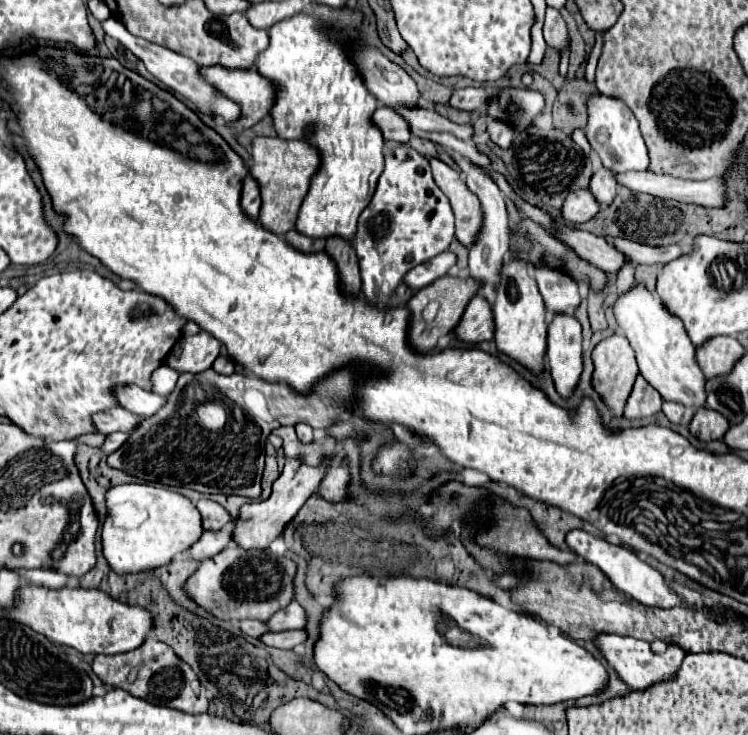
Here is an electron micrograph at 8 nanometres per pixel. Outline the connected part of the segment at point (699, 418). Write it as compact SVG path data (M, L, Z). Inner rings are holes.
M701 409L701 411L697 411L695 417L689 423L691 435L697 437L703 443L713 441L713 439L721 439L727 429L729 429L729 425L727 425L725 417L721 417L713 409Z

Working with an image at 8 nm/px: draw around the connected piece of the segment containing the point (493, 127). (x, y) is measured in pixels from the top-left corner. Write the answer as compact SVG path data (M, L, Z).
M491 121L489 127L487 127L487 131L489 131L491 141L493 141L497 147L509 149L511 139L513 139L513 127L509 127L507 123L501 125L501 121Z

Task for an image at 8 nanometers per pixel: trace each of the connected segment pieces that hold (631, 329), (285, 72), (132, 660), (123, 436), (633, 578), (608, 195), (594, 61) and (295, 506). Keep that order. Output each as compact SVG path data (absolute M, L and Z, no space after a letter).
M643 285L631 287L615 303L613 311L619 323L619 331L629 339L635 349L641 375L661 393L665 401L677 401L689 405L695 411L707 407L705 403L705 375L695 359L695 347L691 345L683 323L673 317L661 303L661 299L647 291Z
M313 5L313 13L299 13L295 17L289 17L289 19L283 19L283 21L277 21L275 25L269 27L269 45L265 51L261 51L257 55L257 61L255 61L255 69L267 77L273 87L277 89L275 93L275 103L271 107L271 117L273 117L273 127L277 131L277 135L281 139L305 139L309 143L313 143L313 147L317 149L319 157L321 157L321 163L319 163L319 169L317 173L313 175L311 179L311 185L309 185L309 193L299 209L299 217L297 217L297 223L295 223L295 231L299 231L301 235L307 235L307 237L313 237L313 239L329 239L329 237L341 237L341 239L347 239L347 241L353 241L355 237L355 231L357 231L357 219L361 215L361 211L369 205L373 193L375 193L375 185L377 185L377 179L381 175L381 169L383 169L383 135L381 131L371 123L371 115L373 111L377 109L377 99L367 91L365 83L361 81L361 75L357 73L357 67L353 63L349 63L349 51L347 51L347 39L353 35L353 37L359 37L359 25L361 25L361 13L359 11L351 11L347 7L343 9L329 9L325 5Z
M147 639L141 647L129 653L97 655L93 661L93 671L105 685L125 689L131 695L151 701L155 705L173 707L185 713L205 713L209 709L209 699L195 671L185 661L181 661L169 645L155 639Z
M111 433L103 445L103 451L105 453L113 453L115 449L119 449L125 441L129 439L129 433Z
M581 529L567 533L567 545L573 553L583 557L587 563L597 565L611 579L611 583L617 589L621 589L625 595L633 597L635 601L641 601L643 605L649 605L649 607L661 607L661 609L671 609L671 607L677 607L681 603L681 597L665 585L663 575L657 569L653 569L651 565L647 565L645 561L641 561L633 551L619 547L619 545L611 545L611 543L597 539Z
M599 169L589 183L589 191L593 193L593 197L597 199L597 203L601 207L609 207L615 199L617 193L617 181L613 179L613 171L609 169Z
M605 31L595 33L595 45L592 49L590 58L585 68L585 78L589 82L594 82L595 80L596 67L598 64L599 57L601 55L601 49L603 45L603 33L605 33Z
M287 459L281 477L273 483L271 497L267 501L253 501L241 507L241 517L235 521L233 529L235 543L239 543L243 549L267 549L269 543L279 537L283 527L305 505L305 501L317 491L321 477L325 477L325 469L313 469L301 459Z

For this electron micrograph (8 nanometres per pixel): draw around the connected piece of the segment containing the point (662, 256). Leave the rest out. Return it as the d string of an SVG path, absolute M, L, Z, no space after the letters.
M613 239L613 243L621 253L627 253L627 257L631 257L635 263L643 263L643 265L667 265L669 261L687 253L679 245L649 247L649 245L633 243L633 241L625 241L625 239L619 239L619 241Z

